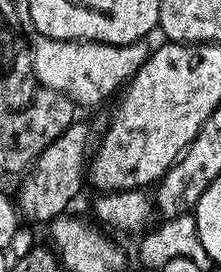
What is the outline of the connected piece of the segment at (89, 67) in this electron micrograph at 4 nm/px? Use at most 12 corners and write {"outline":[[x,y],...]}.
{"outline":[[145,41],[27,42],[37,80],[85,107],[128,84]]}

